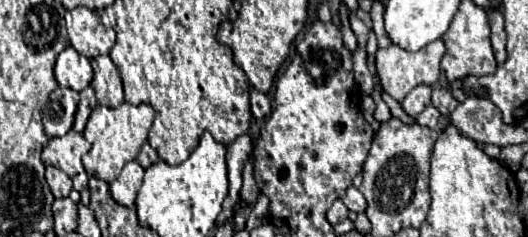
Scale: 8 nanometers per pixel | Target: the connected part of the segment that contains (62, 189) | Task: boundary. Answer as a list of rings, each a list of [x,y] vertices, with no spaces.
[[[47,166],[45,178],[47,178],[47,184],[49,184],[49,188],[51,188],[51,192],[53,192],[55,198],[69,196],[73,184],[71,184],[71,178],[63,170],[59,170],[55,166]]]

